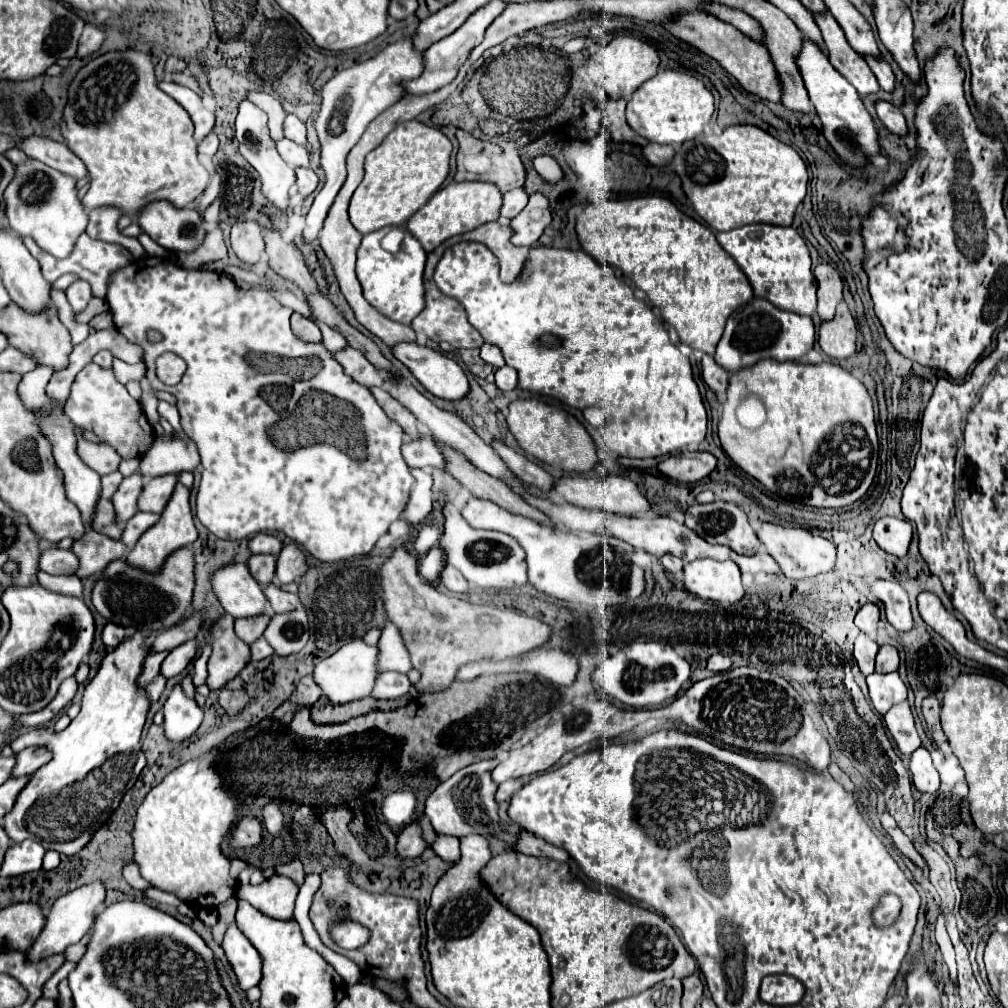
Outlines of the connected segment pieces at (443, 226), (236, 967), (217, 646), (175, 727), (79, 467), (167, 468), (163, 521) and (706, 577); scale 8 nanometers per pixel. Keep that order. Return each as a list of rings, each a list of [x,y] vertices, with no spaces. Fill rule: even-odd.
[[[450,182],[440,188],[406,224],[406,228],[418,238],[426,252],[432,252],[444,240],[474,230],[480,224],[498,220],[498,212],[502,206],[502,194],[494,184],[484,182]]]
[[[234,924],[226,932],[222,948],[226,952],[226,958],[232,964],[232,970],[238,976],[238,984],[242,990],[248,990],[248,988],[260,984],[260,978],[262,978],[260,952]]]
[[[224,614],[218,624],[212,628],[212,656],[208,660],[208,688],[220,690],[224,688],[236,674],[248,664],[250,654],[248,646],[240,642],[240,638],[234,634],[234,618],[230,614]]]
[[[180,684],[174,686],[174,692],[168,696],[162,710],[164,734],[170,742],[184,742],[198,730],[202,722],[202,708],[198,708],[194,700],[184,696]]]
[[[52,412],[52,414],[46,414],[42,418],[42,428],[44,428],[44,434],[48,434],[52,446],[54,446],[54,458],[56,458],[56,464],[60,466],[60,470],[64,472],[64,486],[66,486],[66,496],[78,506],[80,514],[82,514],[82,522],[86,528],[92,528],[92,520],[94,520],[94,514],[96,514],[96,504],[100,500],[100,476],[90,470],[76,454],[76,440],[74,440],[74,424],[70,422],[68,416],[60,412]]]
[[[174,432],[168,440],[156,440],[152,444],[152,448],[142,456],[140,472],[146,478],[154,478],[154,476],[164,476],[164,474],[180,474],[184,470],[192,472],[198,466],[200,466],[200,454],[196,450],[196,444],[190,442],[182,432]]]
[[[178,482],[170,502],[166,504],[166,508],[162,512],[160,522],[156,526],[152,526],[152,530],[142,534],[142,538],[138,540],[134,550],[126,556],[126,564],[132,568],[138,568],[140,572],[146,572],[146,574],[158,574],[162,570],[166,558],[172,552],[196,542],[196,538],[198,538],[198,530],[194,526],[194,518],[192,518],[192,510],[190,510],[190,490]]]
[[[700,558],[684,564],[682,584],[688,592],[714,602],[738,604],[744,598],[740,570],[734,562]]]

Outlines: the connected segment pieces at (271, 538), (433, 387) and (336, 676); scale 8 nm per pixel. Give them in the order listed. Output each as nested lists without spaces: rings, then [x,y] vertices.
[[[256,534],[250,540],[248,546],[250,546],[250,552],[252,554],[274,554],[274,556],[278,556],[284,544],[274,534]]]
[[[400,342],[392,346],[392,354],[408,366],[416,380],[434,396],[444,400],[460,400],[468,392],[464,370],[444,354],[420,346],[416,342]]]
[[[362,638],[346,642],[332,656],[324,658],[314,668],[314,678],[322,686],[324,696],[332,704],[346,704],[346,702],[370,696],[380,674],[382,674],[382,670],[380,670],[380,664],[378,664],[378,646],[366,644]]]

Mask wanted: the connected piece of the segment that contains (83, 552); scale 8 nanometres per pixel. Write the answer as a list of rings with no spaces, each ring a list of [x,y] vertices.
[[[86,530],[86,534],[74,542],[72,552],[80,560],[78,578],[86,578],[104,572],[110,562],[124,558],[126,546],[120,540],[112,540],[96,530]]]

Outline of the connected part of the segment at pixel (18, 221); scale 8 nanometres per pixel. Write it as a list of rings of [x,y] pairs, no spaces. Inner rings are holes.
[[[32,158],[16,164],[14,178],[4,192],[10,228],[22,238],[32,238],[48,254],[66,258],[72,252],[76,238],[86,230],[88,224],[88,214],[84,212],[76,194],[76,178]]]

